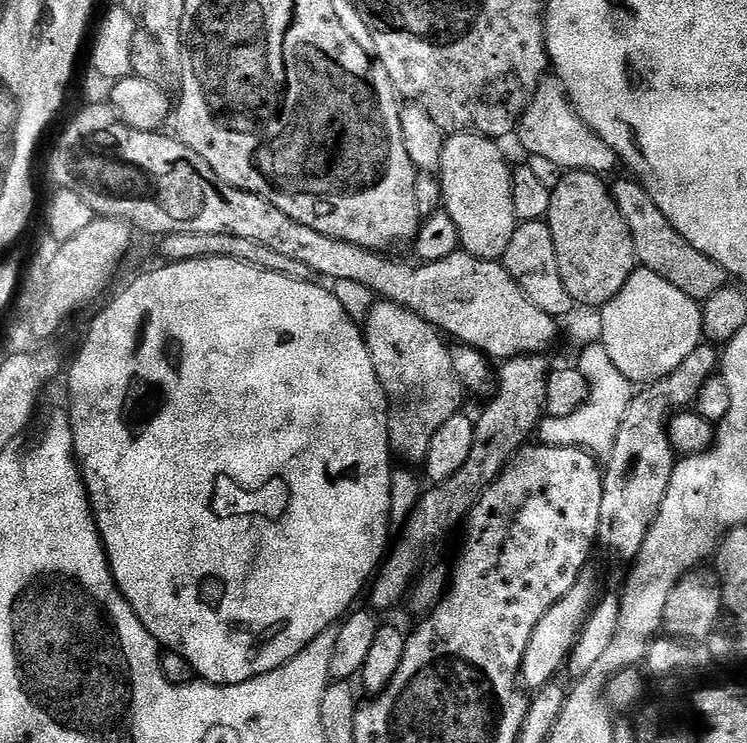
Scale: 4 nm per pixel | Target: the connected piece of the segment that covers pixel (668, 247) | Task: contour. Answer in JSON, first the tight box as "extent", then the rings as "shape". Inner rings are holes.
{"extent":[610,179,730,302],"shape":[[[627,179],[611,182],[610,191],[612,200],[618,208],[618,214],[622,216],[630,230],[639,267],[658,274],[658,278],[666,278],[670,286],[682,290],[682,294],[697,302],[703,302],[706,298],[710,298],[710,294],[714,294],[714,290],[725,287],[730,277],[722,265],[706,258],[702,250],[694,250],[694,246],[690,246],[686,238],[682,238],[673,230],[670,222],[666,222],[662,210],[654,206],[654,202],[642,185],[636,183],[635,179]]]}

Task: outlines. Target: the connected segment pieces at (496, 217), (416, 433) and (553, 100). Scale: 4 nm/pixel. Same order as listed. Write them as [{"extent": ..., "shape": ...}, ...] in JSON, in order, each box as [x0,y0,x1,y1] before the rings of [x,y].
[{"extent":[438,132,518,261],"shape":[[[458,132],[449,135],[444,141],[442,158],[438,169],[438,179],[441,188],[443,211],[450,214],[454,226],[458,230],[460,248],[479,260],[499,261],[504,255],[506,246],[514,234],[518,223],[514,214],[514,204],[510,199],[510,178],[512,168],[504,157],[495,139],[480,136],[477,132]]]},{"extent":[362,299,462,466],"shape":[[[377,299],[373,303],[367,320],[363,321],[362,331],[370,350],[370,362],[374,362],[374,370],[388,395],[388,445],[392,447],[393,457],[408,466],[423,465],[430,450],[430,438],[438,434],[450,417],[461,411],[462,389],[460,379],[454,374],[449,345],[444,345],[445,337],[437,332],[435,326],[389,300]]]},{"extent":[518,74,618,174],"shape":[[[555,74],[545,75],[540,85],[536,87],[528,107],[520,117],[518,125],[518,137],[520,144],[525,148],[528,156],[546,158],[554,162],[564,172],[594,172],[605,174],[618,168],[616,152],[600,138],[580,118],[568,96],[564,93],[564,87]]]}]

